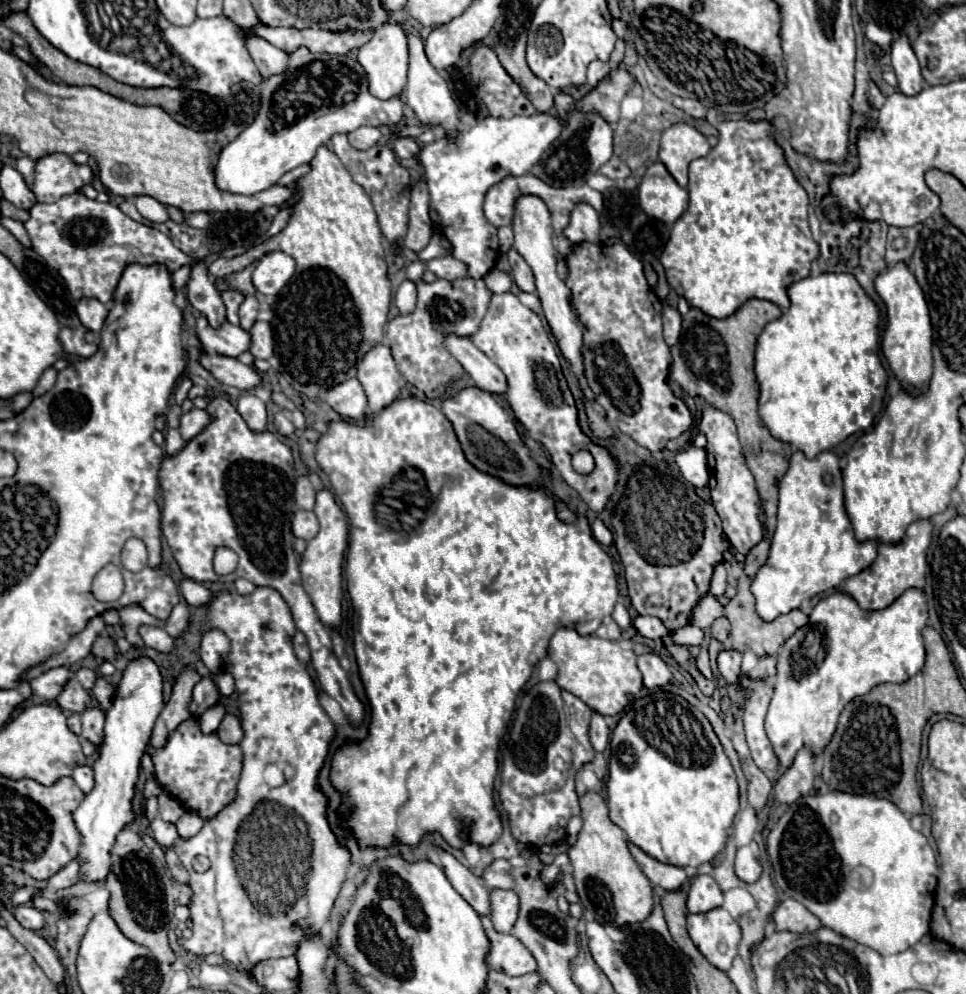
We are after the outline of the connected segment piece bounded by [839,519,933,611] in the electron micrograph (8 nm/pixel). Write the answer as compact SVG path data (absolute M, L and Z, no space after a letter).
M917 519L907 527L907 533L899 543L895 545L881 543L877 559L861 573L847 577L841 583L839 591L851 593L851 597L859 601L861 609L871 611L871 609L885 609L909 587L923 589L927 575L927 551L931 545L931 533L933 533L933 523L929 519Z

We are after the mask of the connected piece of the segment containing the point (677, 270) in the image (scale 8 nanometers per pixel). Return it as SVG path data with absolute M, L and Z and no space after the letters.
M723 121L719 127L719 143L709 151L709 155L699 157L695 161L689 163L689 207L687 211L675 221L671 237L661 253L661 265L665 269L665 277L667 283L671 285L671 289L675 289L675 293L679 297L685 297L687 303L699 311L703 311L709 317L715 319L725 319L729 315L733 315L745 301L757 297L757 299L767 299L775 305L779 305L783 311L789 309L789 297L787 297L787 285L791 285L791 281L801 281L803 277L809 277L811 271L811 261L817 259L819 255L819 245L813 241L811 231L809 231L809 221L807 221L807 209L809 209L809 197L805 193L805 189L801 187L801 183L795 179L791 167L785 161L783 149L775 143L773 139L773 127L767 121Z

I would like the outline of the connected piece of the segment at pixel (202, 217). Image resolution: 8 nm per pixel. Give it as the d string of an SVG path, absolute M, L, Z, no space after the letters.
M187 213L187 215L185 215L185 221L187 221L191 227L205 229L205 227L209 225L209 215L207 215L207 213Z

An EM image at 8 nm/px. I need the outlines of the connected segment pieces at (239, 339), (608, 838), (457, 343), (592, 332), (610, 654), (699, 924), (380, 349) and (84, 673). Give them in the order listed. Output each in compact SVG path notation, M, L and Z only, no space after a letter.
M205 317L197 319L197 335L203 343L205 353L219 353L227 357L239 357L251 347L249 331L241 329L239 325L225 323L221 329L211 329Z
M587 791L579 797L579 801L583 829L577 843L569 849L569 857L581 905L585 907L587 915L597 917L595 921L601 925L623 927L645 921L653 909L653 887L633 859L625 833L609 819L607 803L599 793Z
M447 335L445 345L447 345L447 351L473 377L473 381L475 381L475 385L479 389L489 391L489 393L497 393L497 395L507 393L507 389L509 389L507 377L503 375L503 371L485 353L481 353L475 345L471 345L471 339Z
M579 243L567 257L569 277L567 287L571 289L571 299L577 309L579 321L583 325L583 357L585 357L585 379L595 395L595 401L605 409L611 427L631 435L635 443L647 447L649 451L665 449L669 439L679 437L689 431L693 417L685 403L673 395L667 385L667 373L671 365L671 353L663 341L661 329L661 301L651 291L645 281L643 265L637 254L625 245L595 245Z
M559 629L549 643L549 657L557 663L557 685L579 697L593 711L603 715L619 715L643 689L637 655L623 649L617 641L599 639L595 635L579 635L573 629Z
M719 907L709 913L689 915L687 931L709 963L721 971L729 971L737 955L741 929L725 909Z
M375 345L375 349L363 357L357 369L357 379L363 385L373 415L401 397L401 373L397 371L387 345Z
M79 669L79 671L75 673L75 677L77 677L77 681L79 681L85 689L91 689L91 687L95 685L97 673L95 673L93 669Z

